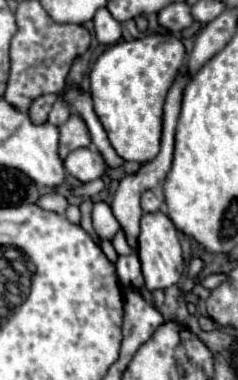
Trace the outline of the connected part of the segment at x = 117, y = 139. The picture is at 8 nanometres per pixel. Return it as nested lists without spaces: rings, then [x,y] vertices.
[[[169,33],[148,34],[132,42],[122,40],[98,56],[90,72],[94,110],[108,132],[110,144],[124,160],[150,162],[160,152],[162,106],[184,56],[184,44]]]

